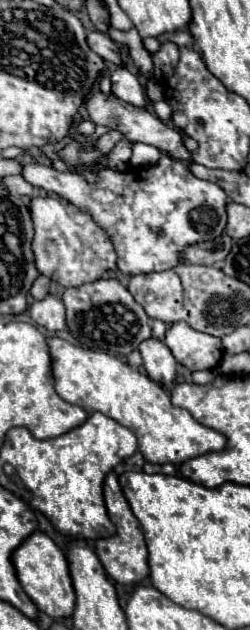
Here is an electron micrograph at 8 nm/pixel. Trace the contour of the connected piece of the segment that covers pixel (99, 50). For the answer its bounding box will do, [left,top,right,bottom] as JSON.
[87,31,123,65]

